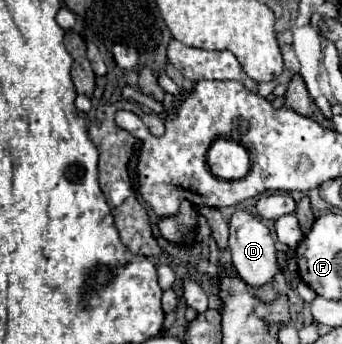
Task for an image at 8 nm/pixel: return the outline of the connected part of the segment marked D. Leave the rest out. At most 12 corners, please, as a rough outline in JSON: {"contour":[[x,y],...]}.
{"contour":[[261,217],[229,221],[233,267],[251,287],[273,281],[275,241]]}

